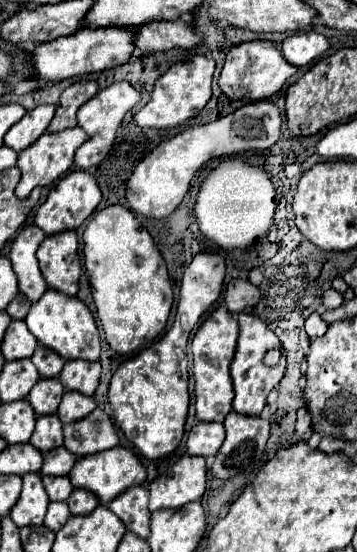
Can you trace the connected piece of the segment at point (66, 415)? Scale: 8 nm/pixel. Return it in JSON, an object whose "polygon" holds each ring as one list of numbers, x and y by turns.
{"polygon":[[65,391,57,415,63,423,73,423,89,415,95,407,97,405,93,397,85,397,83,393,77,393,77,391]]}

